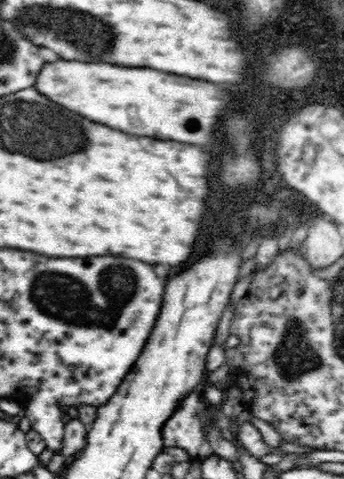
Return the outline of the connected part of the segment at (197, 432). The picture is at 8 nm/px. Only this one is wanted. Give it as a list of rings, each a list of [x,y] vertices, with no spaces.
[[[194,389],[181,399],[177,409],[165,419],[161,426],[161,439],[164,441],[164,445],[168,447],[184,449],[194,460],[206,460],[214,453],[209,442],[204,439],[204,429],[202,429],[202,422],[198,417],[198,408],[200,408],[200,393]]]

